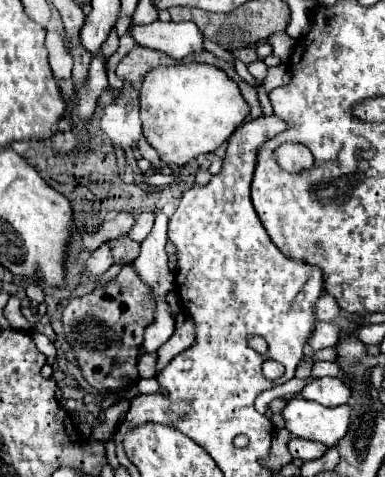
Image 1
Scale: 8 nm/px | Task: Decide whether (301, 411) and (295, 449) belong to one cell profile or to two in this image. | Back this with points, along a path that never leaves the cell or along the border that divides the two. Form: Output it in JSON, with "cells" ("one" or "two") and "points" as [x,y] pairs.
{"cells":"two","points":[[293,437],[303,438],[304,440],[311,440],[312,442],[321,442],[324,446],[327,446],[329,449]]}

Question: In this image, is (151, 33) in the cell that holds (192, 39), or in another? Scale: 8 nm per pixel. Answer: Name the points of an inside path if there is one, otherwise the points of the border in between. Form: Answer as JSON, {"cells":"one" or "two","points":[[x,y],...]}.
{"cells":"one","points":[[152,33]]}

